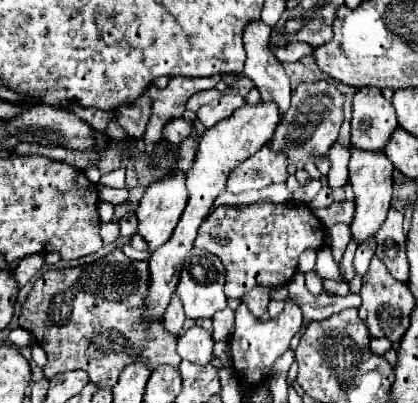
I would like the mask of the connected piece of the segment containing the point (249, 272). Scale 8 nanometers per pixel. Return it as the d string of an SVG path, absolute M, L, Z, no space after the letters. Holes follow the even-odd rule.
M257 202L243 208L221 206L213 210L199 226L195 246L221 258L227 274L225 296L241 298L255 286L279 288L295 274L297 260L303 250L319 250L325 242L327 230L311 210L299 202L271 204ZM229 238L227 246L219 246L219 240Z

